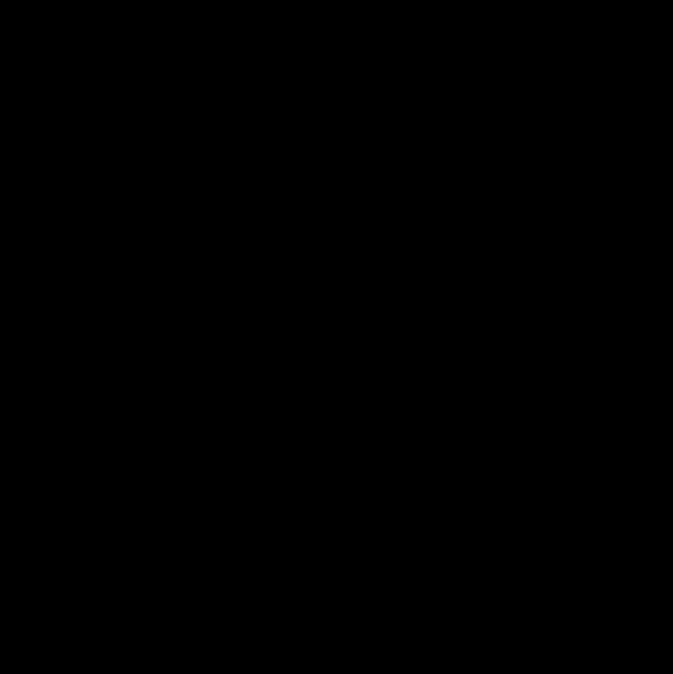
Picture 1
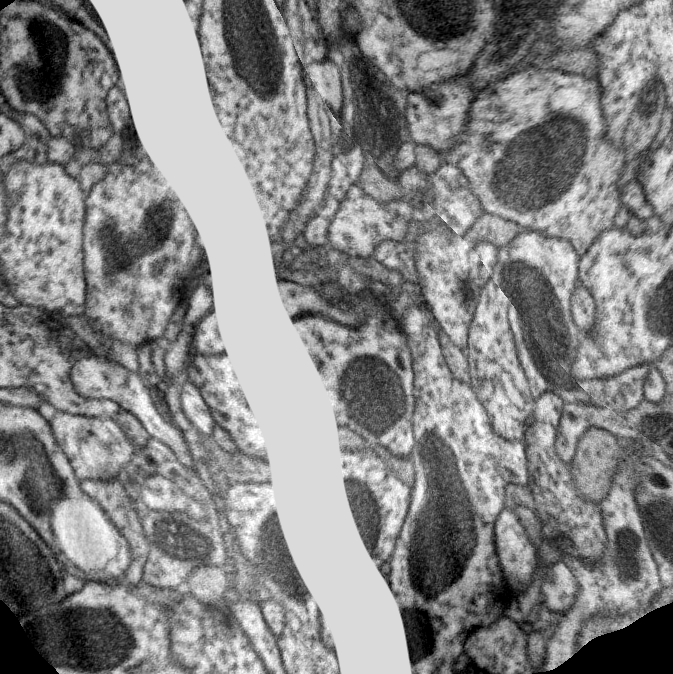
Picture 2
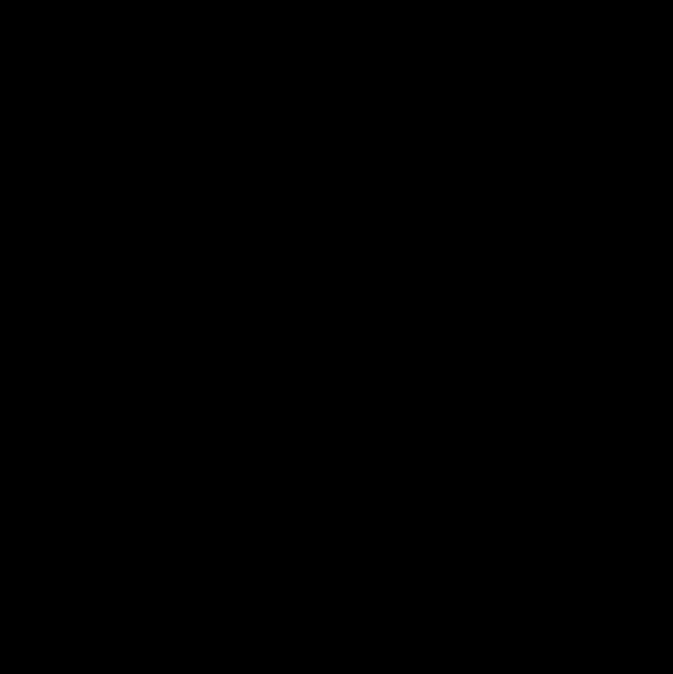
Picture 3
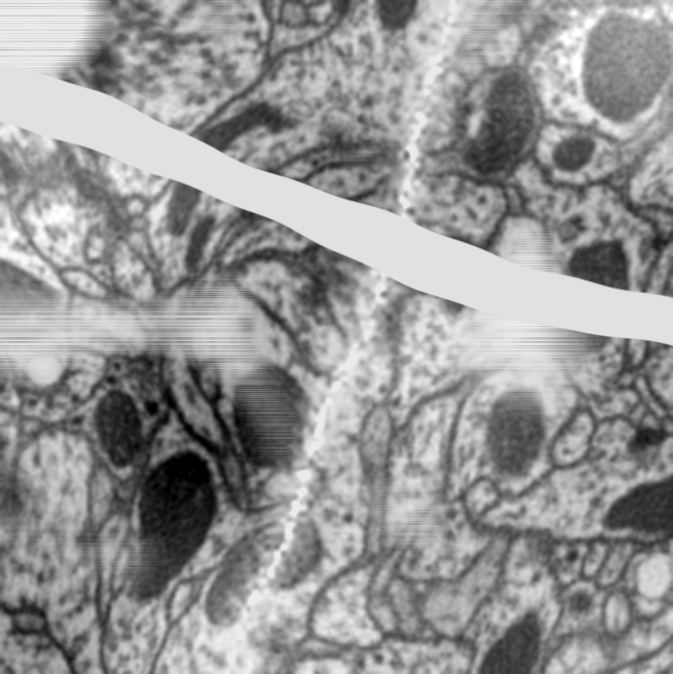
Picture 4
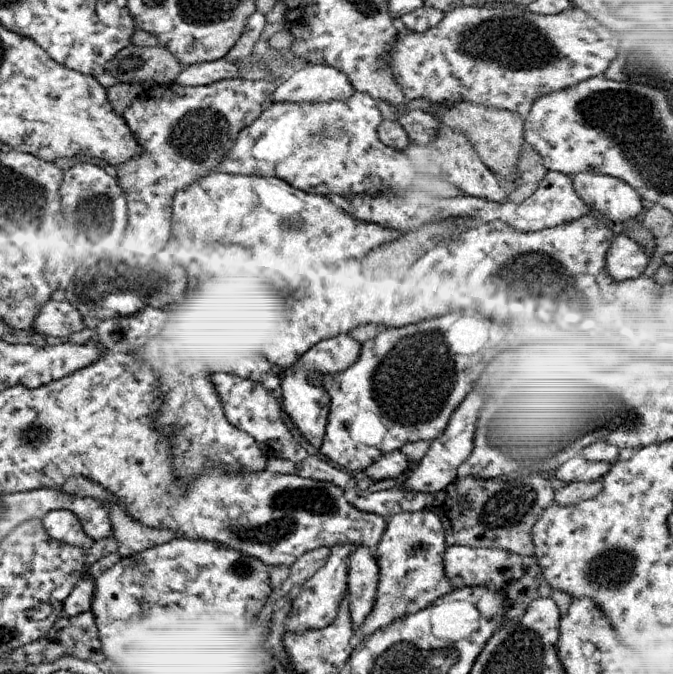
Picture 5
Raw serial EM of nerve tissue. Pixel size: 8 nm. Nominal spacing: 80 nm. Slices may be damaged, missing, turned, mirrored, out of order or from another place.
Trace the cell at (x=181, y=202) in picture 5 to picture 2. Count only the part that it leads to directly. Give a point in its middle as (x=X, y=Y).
(x=447, y=262)

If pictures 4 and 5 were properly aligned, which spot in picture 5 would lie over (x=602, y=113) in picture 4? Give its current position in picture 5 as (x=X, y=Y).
(x=48, y=211)

